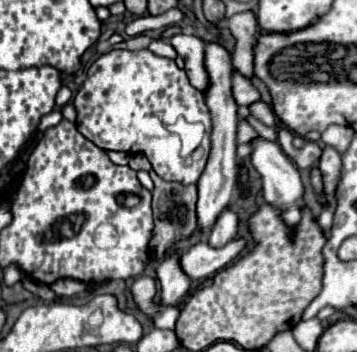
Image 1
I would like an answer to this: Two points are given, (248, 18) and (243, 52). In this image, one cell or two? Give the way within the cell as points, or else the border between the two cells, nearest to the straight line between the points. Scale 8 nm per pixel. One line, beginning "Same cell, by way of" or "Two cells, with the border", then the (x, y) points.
Same cell, by way of (240, 31)

